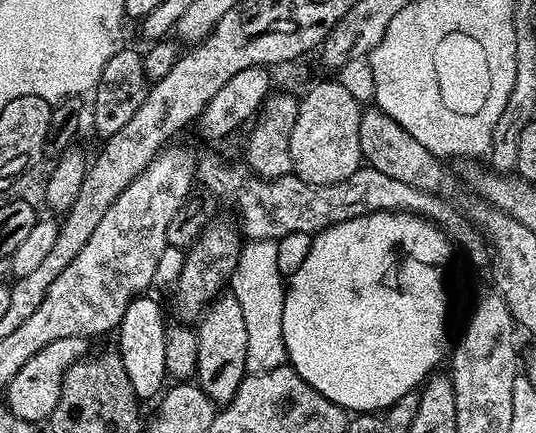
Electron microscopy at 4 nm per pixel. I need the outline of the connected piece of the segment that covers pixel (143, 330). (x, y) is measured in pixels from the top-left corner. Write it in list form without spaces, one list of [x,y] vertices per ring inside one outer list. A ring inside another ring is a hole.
[[[147,293],[137,296],[129,305],[129,309],[125,309],[125,317],[121,317],[117,328],[117,350],[121,357],[121,365],[125,365],[129,385],[133,385],[133,393],[140,401],[151,398],[154,400],[169,379],[165,365],[165,333],[168,324],[163,323],[162,305],[149,296]]]

